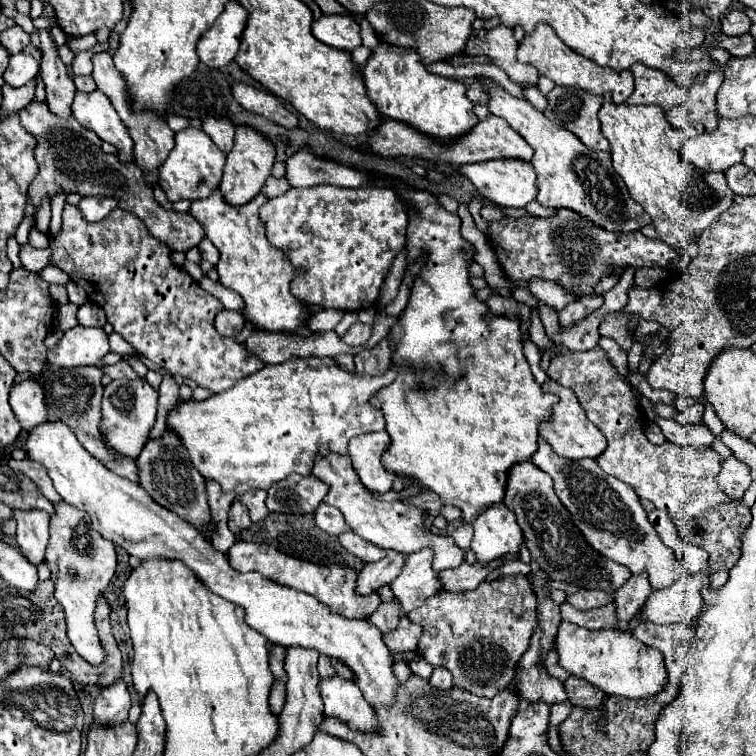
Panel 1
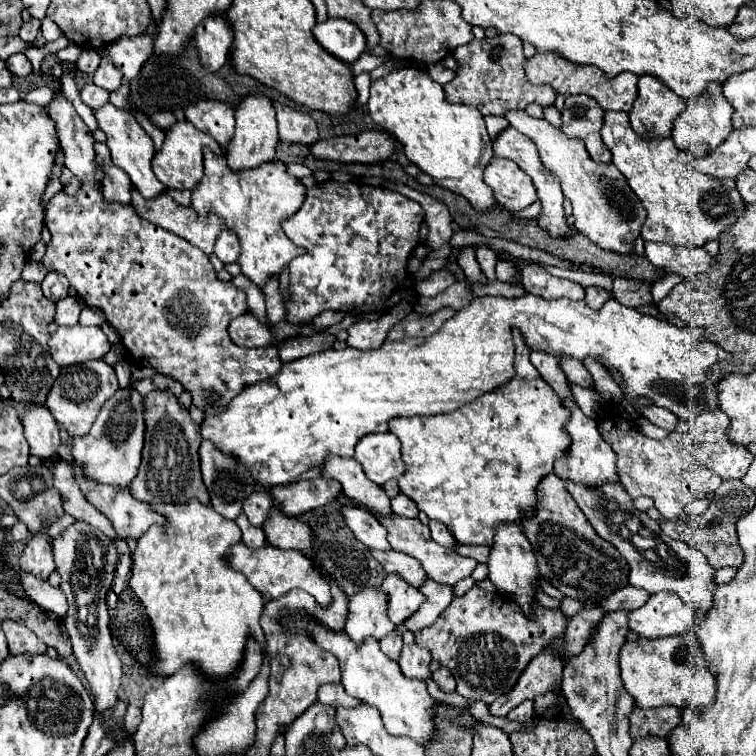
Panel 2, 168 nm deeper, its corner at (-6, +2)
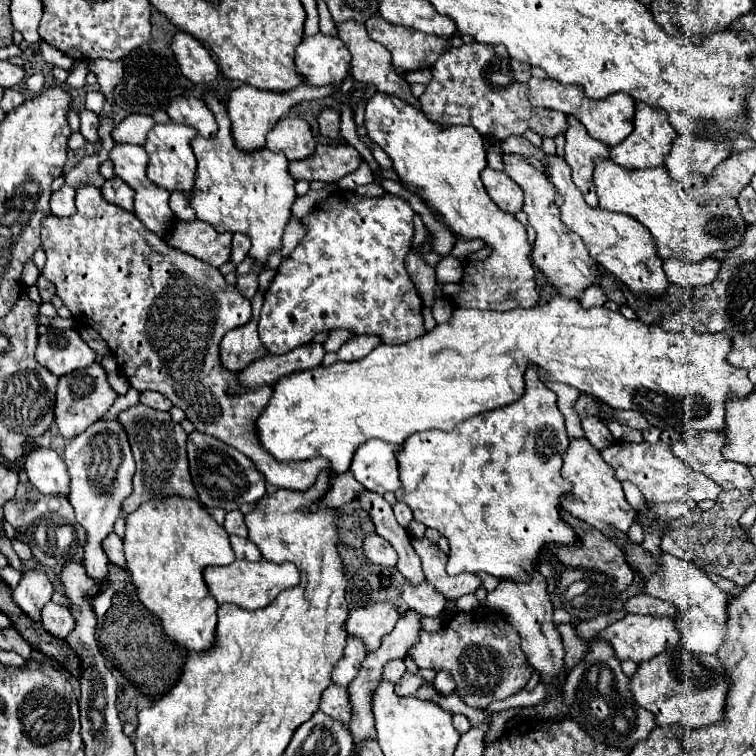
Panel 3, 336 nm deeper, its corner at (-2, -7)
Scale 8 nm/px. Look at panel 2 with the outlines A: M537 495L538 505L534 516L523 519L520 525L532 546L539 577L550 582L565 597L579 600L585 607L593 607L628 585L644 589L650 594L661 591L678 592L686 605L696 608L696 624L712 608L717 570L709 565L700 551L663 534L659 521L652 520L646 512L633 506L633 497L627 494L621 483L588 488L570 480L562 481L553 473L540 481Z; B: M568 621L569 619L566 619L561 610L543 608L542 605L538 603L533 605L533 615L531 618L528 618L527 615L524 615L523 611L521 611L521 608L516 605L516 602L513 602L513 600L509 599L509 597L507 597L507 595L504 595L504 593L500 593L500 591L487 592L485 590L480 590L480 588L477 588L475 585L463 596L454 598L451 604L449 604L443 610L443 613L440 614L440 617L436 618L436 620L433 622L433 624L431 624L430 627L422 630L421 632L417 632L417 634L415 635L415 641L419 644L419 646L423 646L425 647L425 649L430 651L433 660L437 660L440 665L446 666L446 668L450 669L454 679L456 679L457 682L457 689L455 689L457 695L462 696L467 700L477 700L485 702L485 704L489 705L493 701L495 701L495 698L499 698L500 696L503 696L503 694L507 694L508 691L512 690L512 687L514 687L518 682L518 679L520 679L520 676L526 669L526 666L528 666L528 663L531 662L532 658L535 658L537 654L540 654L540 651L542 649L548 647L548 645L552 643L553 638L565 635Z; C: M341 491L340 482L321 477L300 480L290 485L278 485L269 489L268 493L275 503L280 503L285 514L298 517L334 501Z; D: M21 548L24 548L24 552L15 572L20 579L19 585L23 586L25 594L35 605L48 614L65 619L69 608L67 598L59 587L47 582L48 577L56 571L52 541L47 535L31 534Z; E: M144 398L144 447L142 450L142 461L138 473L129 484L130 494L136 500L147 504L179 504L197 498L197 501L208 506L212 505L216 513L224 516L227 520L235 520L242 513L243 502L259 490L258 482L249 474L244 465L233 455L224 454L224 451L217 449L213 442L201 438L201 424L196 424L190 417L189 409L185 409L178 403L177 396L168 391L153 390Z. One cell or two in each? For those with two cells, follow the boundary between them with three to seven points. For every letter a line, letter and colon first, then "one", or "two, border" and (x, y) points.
A: two, border (564, 481), (563, 486), (591, 527), (625, 559), (629, 568), (629, 584)
B: one
C: one
D: two, border (17, 570), (27, 571), (41, 579), (47, 580)
E: two, border (202, 438), (197, 454), (201, 480), (207, 490), (211, 504)

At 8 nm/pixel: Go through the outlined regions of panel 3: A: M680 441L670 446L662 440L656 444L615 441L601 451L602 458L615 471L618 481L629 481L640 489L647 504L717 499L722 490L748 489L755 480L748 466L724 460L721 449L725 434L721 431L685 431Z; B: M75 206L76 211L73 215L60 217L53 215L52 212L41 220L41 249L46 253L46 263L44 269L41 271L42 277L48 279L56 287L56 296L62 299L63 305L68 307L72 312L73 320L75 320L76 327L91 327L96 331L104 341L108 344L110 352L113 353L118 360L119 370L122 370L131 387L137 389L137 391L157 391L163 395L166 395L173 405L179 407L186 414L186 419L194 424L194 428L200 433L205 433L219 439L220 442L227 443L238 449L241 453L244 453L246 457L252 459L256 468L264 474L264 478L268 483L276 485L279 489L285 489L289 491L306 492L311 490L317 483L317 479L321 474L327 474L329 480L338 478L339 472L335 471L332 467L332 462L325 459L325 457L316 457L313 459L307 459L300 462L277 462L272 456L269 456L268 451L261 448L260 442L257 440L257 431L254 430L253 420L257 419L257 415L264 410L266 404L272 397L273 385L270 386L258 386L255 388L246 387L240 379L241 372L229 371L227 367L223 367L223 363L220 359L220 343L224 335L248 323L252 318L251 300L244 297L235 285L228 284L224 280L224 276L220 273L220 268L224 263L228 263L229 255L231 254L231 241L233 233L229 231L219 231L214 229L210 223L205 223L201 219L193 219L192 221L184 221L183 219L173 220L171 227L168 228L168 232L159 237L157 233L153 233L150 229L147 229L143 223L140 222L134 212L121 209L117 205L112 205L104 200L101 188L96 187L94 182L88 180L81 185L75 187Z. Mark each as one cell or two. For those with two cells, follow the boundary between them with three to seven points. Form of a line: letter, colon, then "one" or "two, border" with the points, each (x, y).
A: two, border (672, 446), (671, 450), (690, 468), (702, 472), (722, 489)
B: two, border (163, 237), (176, 249), (191, 254), (217, 268)

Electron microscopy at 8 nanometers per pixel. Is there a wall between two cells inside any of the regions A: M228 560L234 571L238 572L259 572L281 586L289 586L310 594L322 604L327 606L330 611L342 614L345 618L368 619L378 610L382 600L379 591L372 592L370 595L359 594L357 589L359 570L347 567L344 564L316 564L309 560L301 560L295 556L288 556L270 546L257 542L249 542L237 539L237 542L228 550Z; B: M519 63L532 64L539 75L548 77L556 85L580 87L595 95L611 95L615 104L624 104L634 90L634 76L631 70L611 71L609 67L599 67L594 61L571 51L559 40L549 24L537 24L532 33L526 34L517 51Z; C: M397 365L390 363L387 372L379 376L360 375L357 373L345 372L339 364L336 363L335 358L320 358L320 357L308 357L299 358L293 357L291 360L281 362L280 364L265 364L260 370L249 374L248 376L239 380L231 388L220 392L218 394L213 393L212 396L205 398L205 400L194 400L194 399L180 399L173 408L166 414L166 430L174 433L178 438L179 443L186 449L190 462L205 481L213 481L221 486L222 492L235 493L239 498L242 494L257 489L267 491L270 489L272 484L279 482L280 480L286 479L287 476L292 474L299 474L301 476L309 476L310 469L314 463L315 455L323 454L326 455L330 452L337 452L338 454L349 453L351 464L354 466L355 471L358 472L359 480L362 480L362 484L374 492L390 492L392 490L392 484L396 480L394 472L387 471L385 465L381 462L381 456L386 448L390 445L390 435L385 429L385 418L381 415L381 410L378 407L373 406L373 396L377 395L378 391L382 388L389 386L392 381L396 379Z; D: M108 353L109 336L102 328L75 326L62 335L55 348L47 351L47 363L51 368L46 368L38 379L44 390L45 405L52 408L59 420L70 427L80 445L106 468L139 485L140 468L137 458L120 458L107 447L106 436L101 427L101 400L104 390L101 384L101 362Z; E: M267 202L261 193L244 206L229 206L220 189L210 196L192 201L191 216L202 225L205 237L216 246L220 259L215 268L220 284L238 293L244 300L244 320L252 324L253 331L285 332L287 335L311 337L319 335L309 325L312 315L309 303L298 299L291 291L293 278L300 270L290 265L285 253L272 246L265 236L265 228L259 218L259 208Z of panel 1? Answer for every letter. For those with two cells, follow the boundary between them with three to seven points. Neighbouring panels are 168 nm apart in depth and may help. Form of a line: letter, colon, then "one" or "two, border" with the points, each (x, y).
A: one
B: one
C: two, border (385, 429), (356, 435), (348, 443), (347, 452)
D: two, border (100, 365), (57, 366), (51, 368)
E: one

